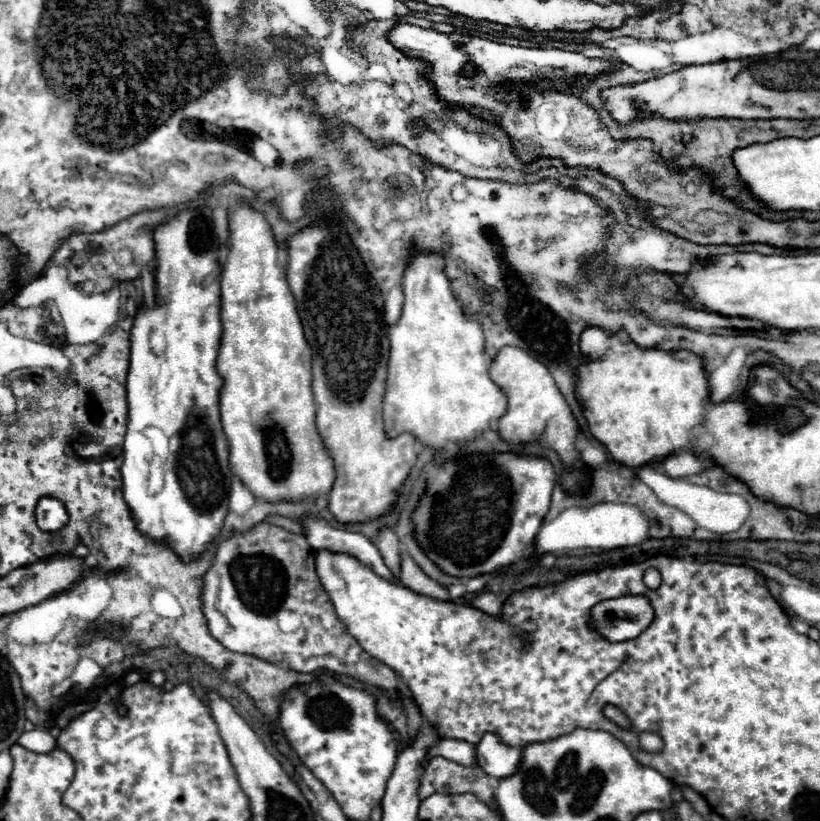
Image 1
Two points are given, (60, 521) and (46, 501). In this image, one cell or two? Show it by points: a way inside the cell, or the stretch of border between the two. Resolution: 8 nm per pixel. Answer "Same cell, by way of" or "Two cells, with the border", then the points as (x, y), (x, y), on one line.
Same cell, by way of (62, 518)

